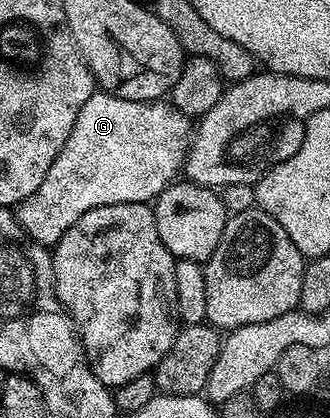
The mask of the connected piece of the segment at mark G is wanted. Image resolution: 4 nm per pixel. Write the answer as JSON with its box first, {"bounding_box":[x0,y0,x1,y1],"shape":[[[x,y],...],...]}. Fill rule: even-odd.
{"bounding_box":[16,92,191,248],"shape":[[[96,92],[86,101],[84,108],[80,108],[80,116],[76,116],[76,124],[52,168],[48,168],[48,176],[44,176],[40,188],[18,203],[16,221],[26,231],[27,239],[50,248],[62,239],[72,224],[76,224],[76,220],[80,220],[80,216],[84,216],[84,212],[112,204],[153,203],[179,177],[186,153],[190,150],[191,137],[191,119],[165,101],[137,102]]]}

